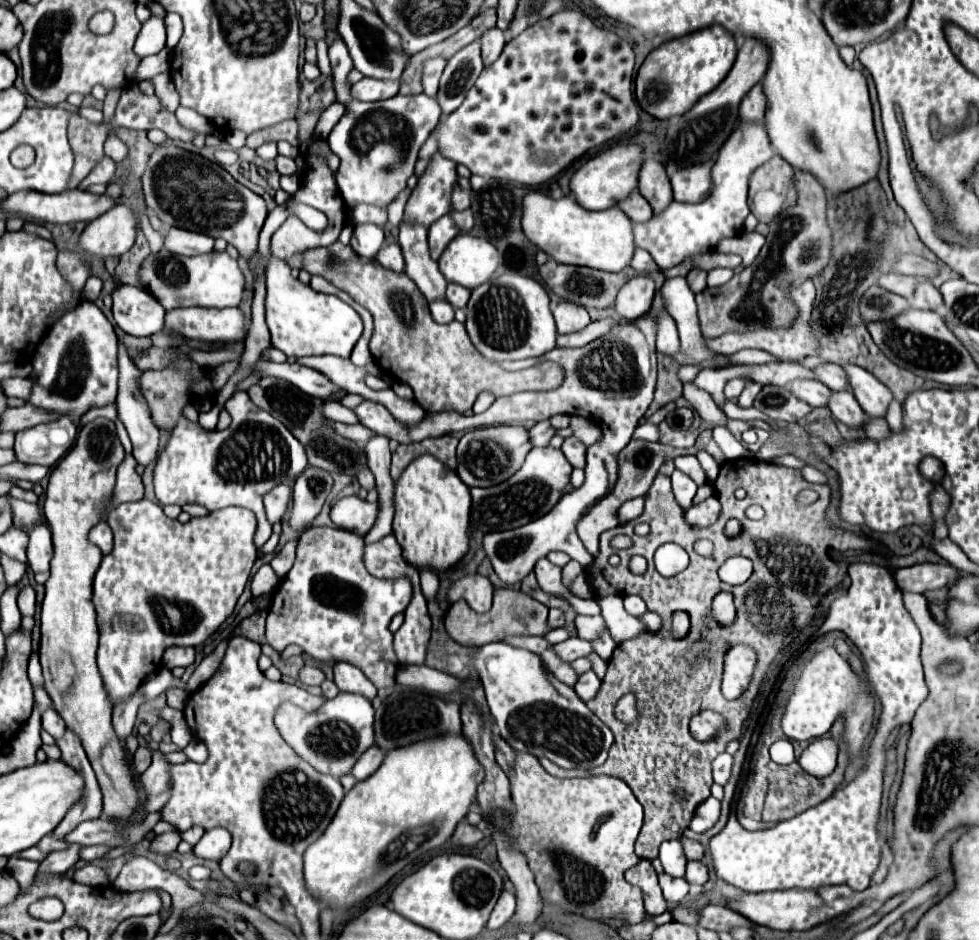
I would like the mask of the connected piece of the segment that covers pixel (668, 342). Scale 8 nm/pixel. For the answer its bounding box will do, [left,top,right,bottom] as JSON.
[657,312,679,358]

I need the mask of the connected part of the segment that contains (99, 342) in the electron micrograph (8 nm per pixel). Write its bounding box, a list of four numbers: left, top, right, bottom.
[27,300,119,422]

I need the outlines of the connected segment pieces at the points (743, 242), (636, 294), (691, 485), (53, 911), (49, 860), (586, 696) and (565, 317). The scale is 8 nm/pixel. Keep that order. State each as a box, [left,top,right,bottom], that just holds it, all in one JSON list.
[[716,232,765,266],[615,274,655,320],[671,470,697,512],[29,898,63,920],[35,844,79,876],[575,670,601,702],[553,302,591,334]]

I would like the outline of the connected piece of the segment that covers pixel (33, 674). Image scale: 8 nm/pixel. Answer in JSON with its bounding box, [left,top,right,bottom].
[29,652,43,688]

